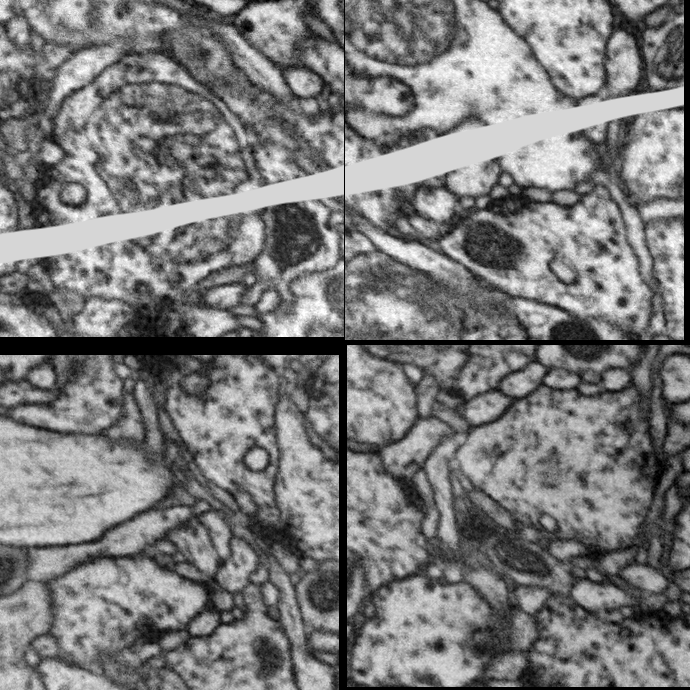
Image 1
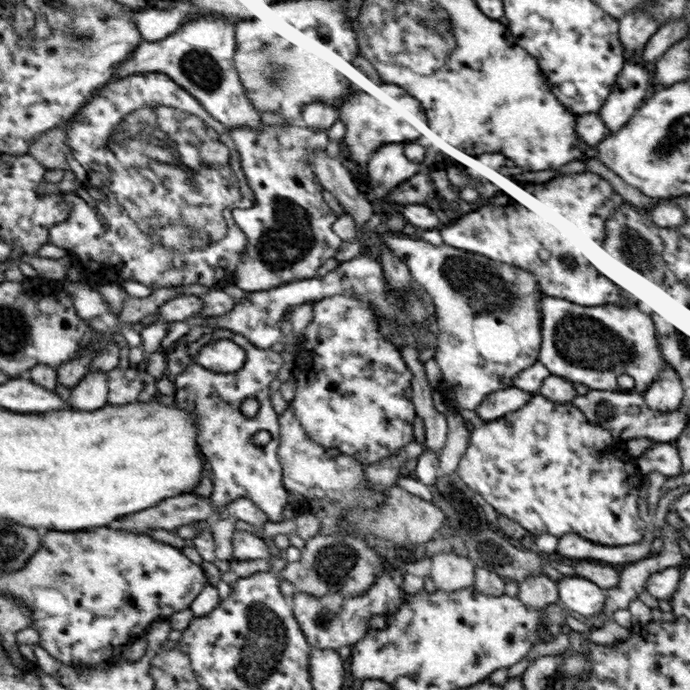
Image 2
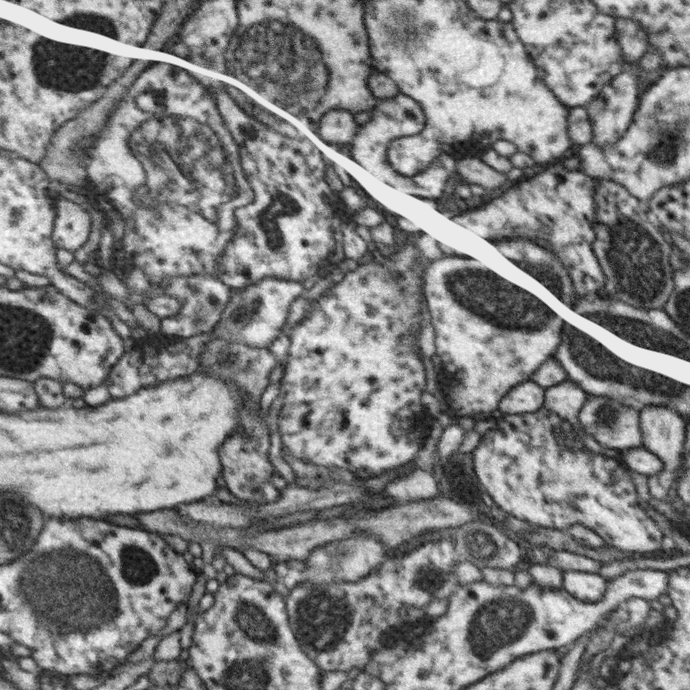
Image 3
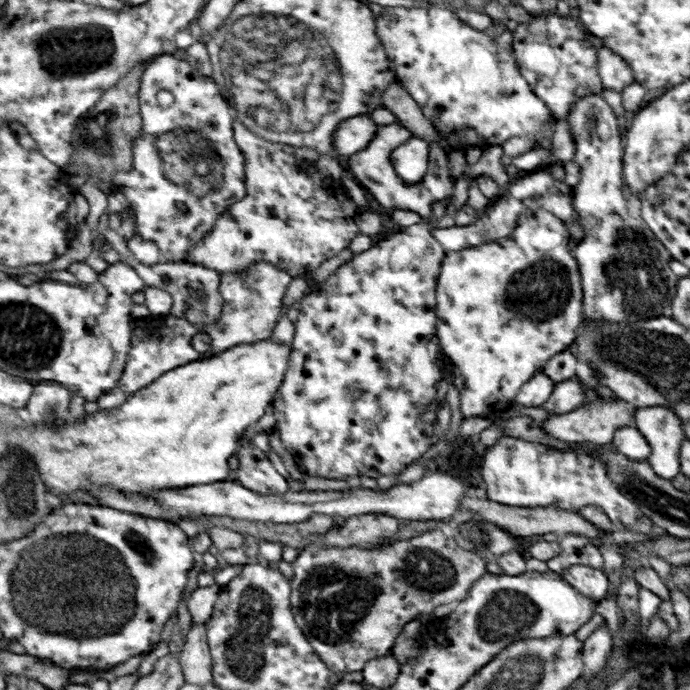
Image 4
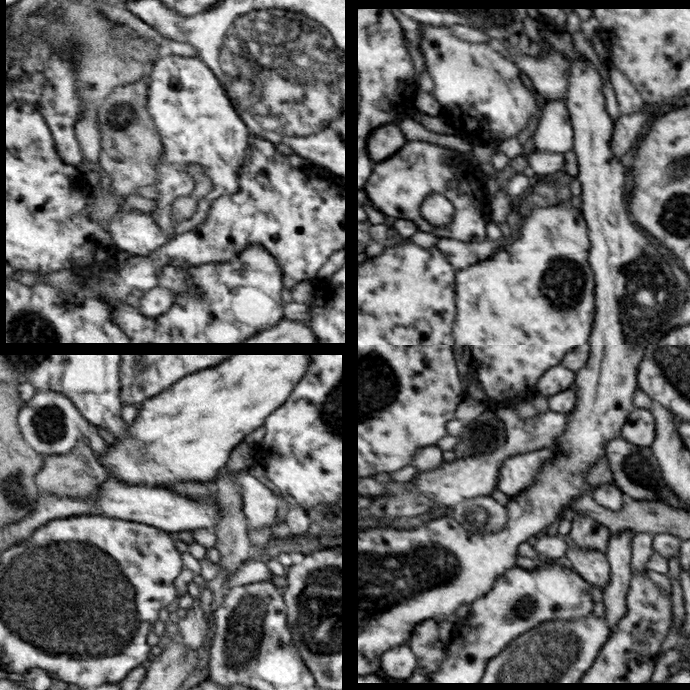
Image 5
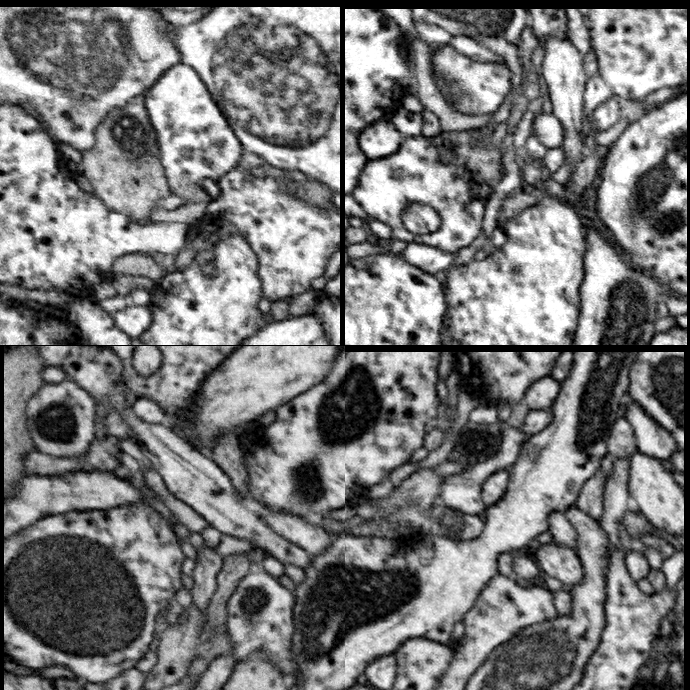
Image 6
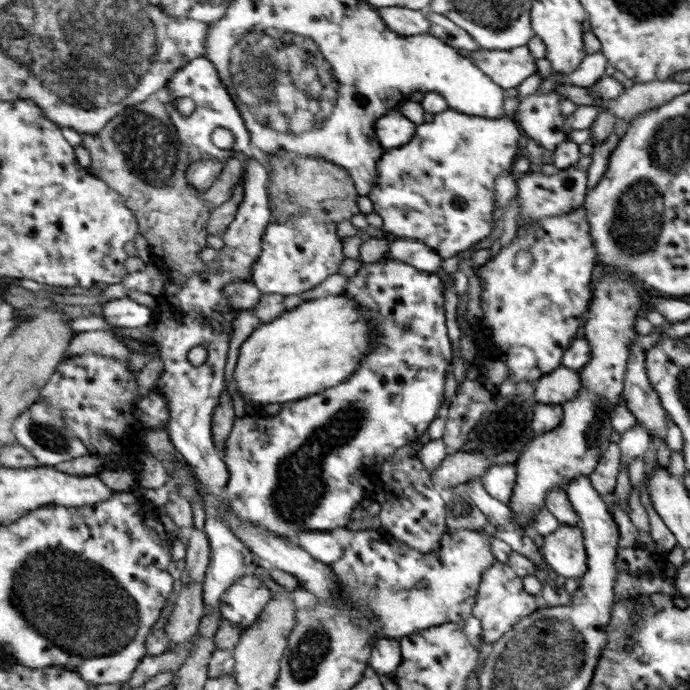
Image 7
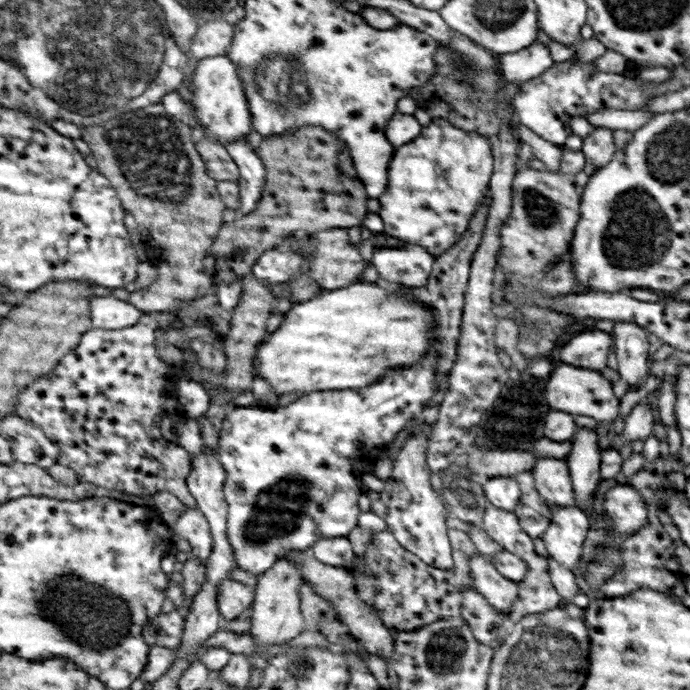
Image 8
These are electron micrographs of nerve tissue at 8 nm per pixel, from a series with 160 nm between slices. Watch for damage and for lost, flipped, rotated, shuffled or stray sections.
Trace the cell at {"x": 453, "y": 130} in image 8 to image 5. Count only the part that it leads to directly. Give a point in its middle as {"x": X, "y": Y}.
{"x": 398, "y": 187}

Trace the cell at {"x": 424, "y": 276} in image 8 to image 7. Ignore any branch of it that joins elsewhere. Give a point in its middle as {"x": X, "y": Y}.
{"x": 416, "y": 254}

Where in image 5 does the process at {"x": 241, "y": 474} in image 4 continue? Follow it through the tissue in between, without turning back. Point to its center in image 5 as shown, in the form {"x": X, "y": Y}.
{"x": 262, "y": 508}

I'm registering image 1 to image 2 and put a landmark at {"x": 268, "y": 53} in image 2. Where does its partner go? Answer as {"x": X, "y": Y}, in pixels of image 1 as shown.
{"x": 269, "y": 34}

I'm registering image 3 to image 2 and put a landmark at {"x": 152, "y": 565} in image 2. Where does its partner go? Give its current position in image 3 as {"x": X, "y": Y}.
{"x": 150, "y": 570}

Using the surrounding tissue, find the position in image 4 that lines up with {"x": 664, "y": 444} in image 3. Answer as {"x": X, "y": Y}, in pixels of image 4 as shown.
{"x": 671, "y": 431}

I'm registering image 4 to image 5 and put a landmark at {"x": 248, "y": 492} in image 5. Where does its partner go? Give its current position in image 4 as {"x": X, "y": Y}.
{"x": 252, "y": 483}

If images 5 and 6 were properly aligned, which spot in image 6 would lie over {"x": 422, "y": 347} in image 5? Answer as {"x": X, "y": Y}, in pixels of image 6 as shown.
{"x": 404, "y": 360}

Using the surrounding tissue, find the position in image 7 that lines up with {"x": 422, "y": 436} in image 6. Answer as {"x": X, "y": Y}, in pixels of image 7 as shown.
{"x": 428, "y": 430}

